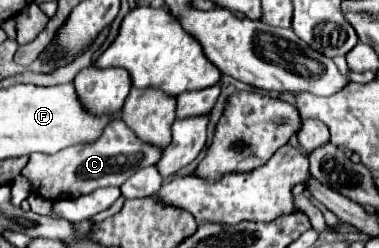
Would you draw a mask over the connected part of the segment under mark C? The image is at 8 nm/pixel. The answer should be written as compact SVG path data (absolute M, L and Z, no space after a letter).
M113 118L105 126L97 142L69 146L57 154L31 154L21 174L29 180L39 180L39 188L37 188L39 196L55 202L65 198L79 198L83 194L91 194L97 188L121 186L139 168L153 166L159 160L159 156L161 156L159 148L139 142L139 138L135 138L135 134L125 126L121 118Z

